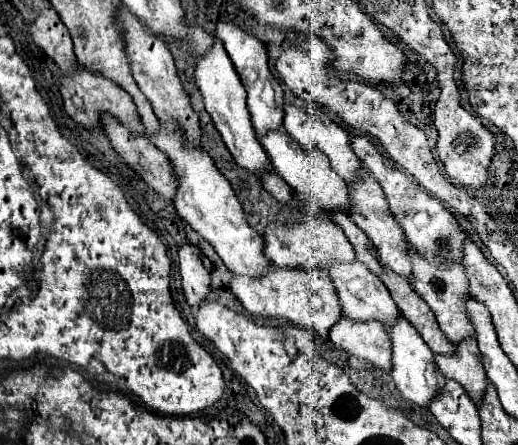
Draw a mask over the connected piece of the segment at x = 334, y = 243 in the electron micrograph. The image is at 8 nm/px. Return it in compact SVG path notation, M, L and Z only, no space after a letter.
M310 221L308 225L268 225L264 231L264 251L276 267L328 269L334 263L352 263L356 253L344 231L330 221Z

